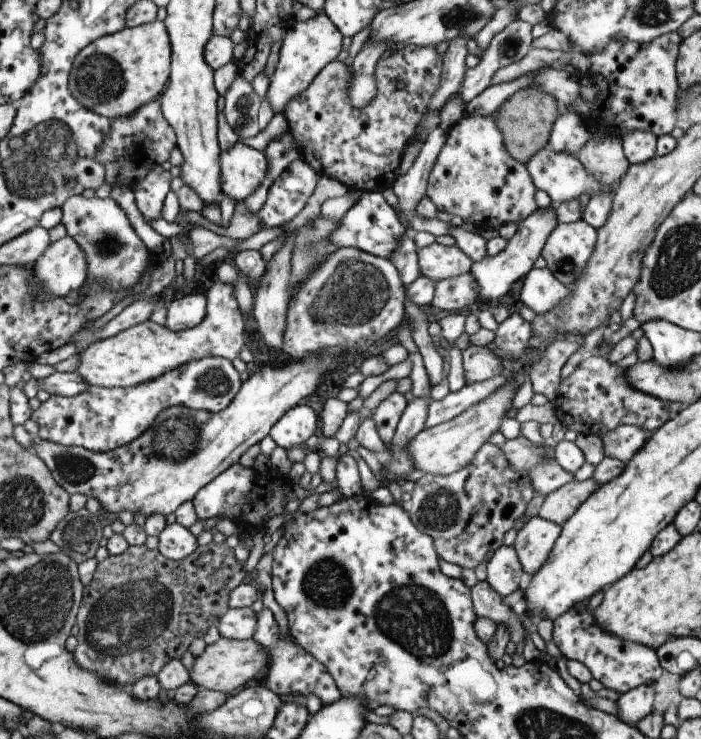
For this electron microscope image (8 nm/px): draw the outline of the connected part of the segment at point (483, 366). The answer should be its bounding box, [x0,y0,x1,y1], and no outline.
[462,344,503,385]

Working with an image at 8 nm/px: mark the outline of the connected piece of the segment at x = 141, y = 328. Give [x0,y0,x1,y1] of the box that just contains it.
[77,280,246,387]

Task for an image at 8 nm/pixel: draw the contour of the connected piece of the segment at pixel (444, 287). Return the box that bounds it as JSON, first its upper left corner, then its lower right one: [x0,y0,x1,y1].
[430,271,479,312]

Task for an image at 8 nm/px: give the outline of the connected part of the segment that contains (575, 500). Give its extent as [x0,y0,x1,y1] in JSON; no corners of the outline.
[536,478,598,526]

